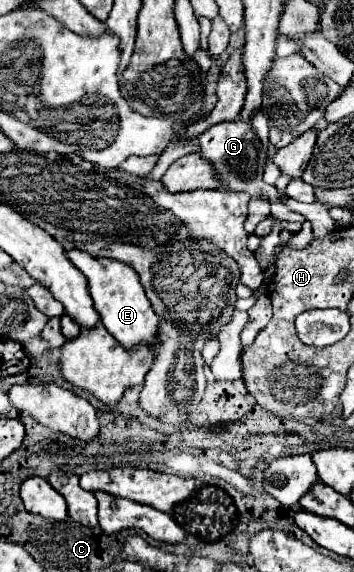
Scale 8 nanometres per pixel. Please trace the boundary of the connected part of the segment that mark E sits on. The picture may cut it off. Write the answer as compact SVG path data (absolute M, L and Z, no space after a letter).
M67 248L67 258L71 260L71 264L75 264L75 268L79 268L85 274L89 282L89 294L95 302L95 310L101 316L101 322L105 324L109 334L121 346L133 348L139 342L153 344L157 340L159 318L145 296L145 290L139 282L137 272L129 264L121 260L111 260L111 258L95 258L77 248Z

